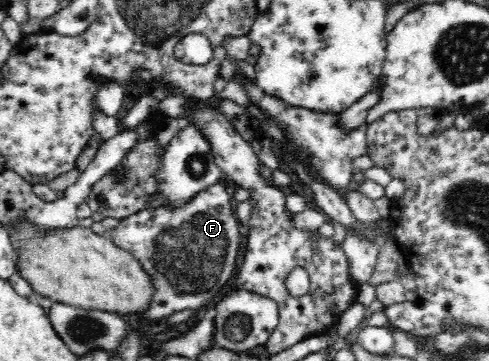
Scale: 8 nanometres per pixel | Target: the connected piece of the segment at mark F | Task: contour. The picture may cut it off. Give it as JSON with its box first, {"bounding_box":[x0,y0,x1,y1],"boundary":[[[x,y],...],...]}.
{"bounding_box":[107,182,242,326],"boundary":[[[220,182],[196,194],[184,207],[142,209],[136,214],[124,217],[120,219],[119,226],[107,235],[116,246],[131,252],[138,259],[156,284],[156,294],[150,308],[141,313],[143,322],[151,326],[159,324],[162,318],[186,308],[199,312],[204,304],[210,303],[214,296],[218,296],[220,288],[226,286],[236,272],[242,246],[242,229],[235,213],[234,196]]]}

